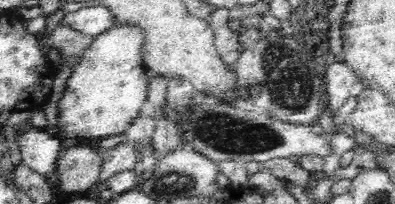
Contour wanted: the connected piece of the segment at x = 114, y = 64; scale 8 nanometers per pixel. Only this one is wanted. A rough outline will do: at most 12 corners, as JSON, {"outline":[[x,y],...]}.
{"outline":[[118,23],[84,50],[57,131],[100,143],[148,97],[143,35]]}

